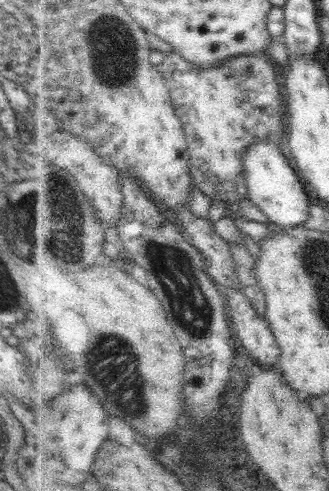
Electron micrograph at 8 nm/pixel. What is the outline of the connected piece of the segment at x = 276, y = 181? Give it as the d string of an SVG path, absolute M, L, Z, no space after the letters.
M267 139L253 145L245 156L245 166L251 199L264 210L272 222L285 228L313 222L312 197L308 195L306 185L298 177L298 171L290 165L288 157L280 150L279 144Z

